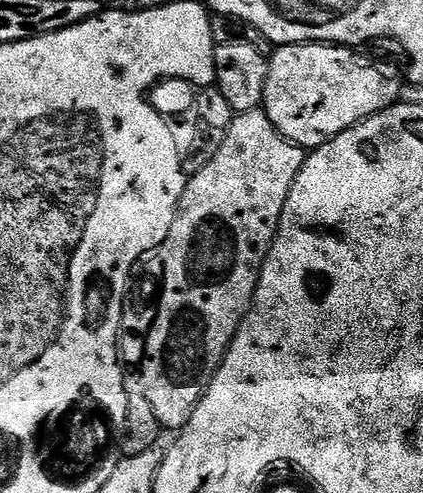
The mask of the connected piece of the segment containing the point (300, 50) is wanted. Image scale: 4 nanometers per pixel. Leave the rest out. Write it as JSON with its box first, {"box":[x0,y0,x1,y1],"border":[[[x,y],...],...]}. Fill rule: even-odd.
{"box":[261,43,404,151],"border":[[[311,43],[308,45],[280,45],[275,48],[274,53],[268,58],[266,66],[266,82],[264,83],[264,95],[262,96],[261,108],[266,110],[268,119],[272,119],[272,127],[276,127],[276,131],[280,131],[280,135],[284,135],[292,143],[296,143],[300,148],[307,151],[319,149],[325,145],[327,141],[332,140],[336,135],[340,135],[344,131],[348,131],[352,126],[366,121],[372,115],[376,115],[380,111],[389,109],[391,105],[399,100],[401,89],[404,86],[404,77],[398,74],[398,69],[394,65],[377,65],[374,61],[369,61],[366,57],[361,57],[361,52],[355,51],[353,48],[344,45],[331,45],[329,43]]]}

